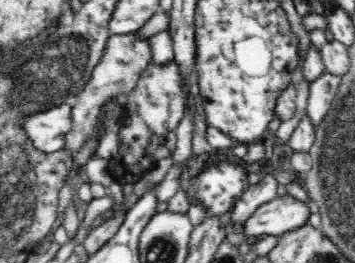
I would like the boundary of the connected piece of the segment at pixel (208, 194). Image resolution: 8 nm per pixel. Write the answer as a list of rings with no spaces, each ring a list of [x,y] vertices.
[[[212,148],[206,154],[209,158],[204,163],[204,170],[197,176],[188,180],[188,185],[180,184],[179,190],[186,193],[188,203],[191,205],[201,205],[205,208],[205,214],[208,217],[220,217],[227,212],[234,210],[236,202],[243,197],[244,192],[251,185],[248,181],[248,174],[251,170],[241,160],[237,160],[226,152],[214,150]]]

